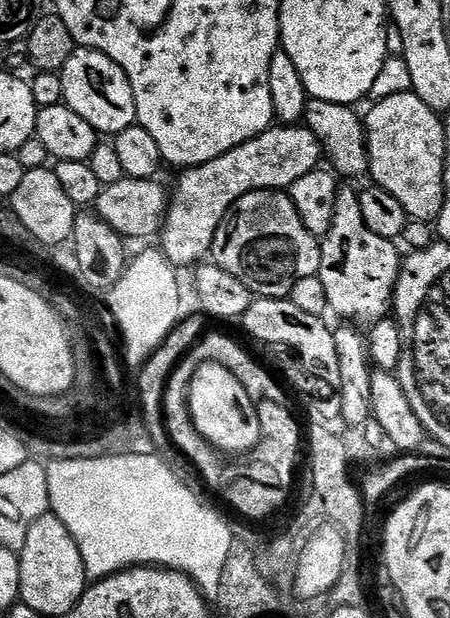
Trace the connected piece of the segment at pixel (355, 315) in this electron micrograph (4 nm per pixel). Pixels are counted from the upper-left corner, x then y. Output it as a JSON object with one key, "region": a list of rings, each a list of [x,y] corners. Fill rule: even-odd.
{"region":[[[340,188],[333,223],[327,236],[322,238],[319,278],[325,283],[327,308],[332,314],[344,317],[344,322],[355,327],[375,327],[391,309],[391,300],[397,297],[396,285],[401,268],[400,246],[365,227],[365,215],[361,215],[359,193]]]}

